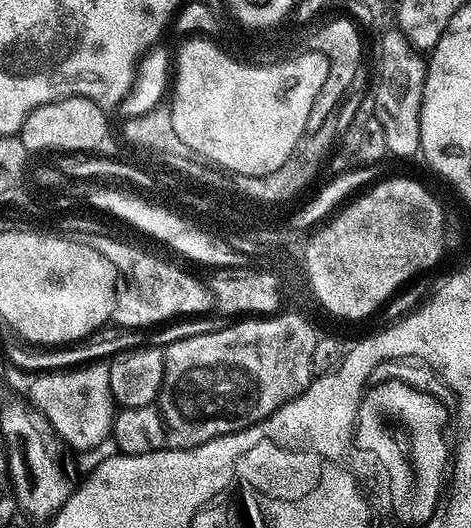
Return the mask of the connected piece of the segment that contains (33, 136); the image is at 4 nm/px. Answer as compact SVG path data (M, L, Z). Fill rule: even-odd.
M71 96L65 100L55 100L52 104L44 104L40 108L34 109L26 118L26 122L20 127L19 137L21 142L26 146L29 154L36 152L59 153L91 153L92 148L96 148L108 136L108 120L105 109L92 100L87 100L81 96Z

